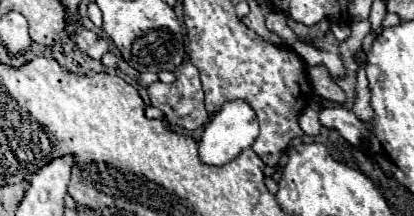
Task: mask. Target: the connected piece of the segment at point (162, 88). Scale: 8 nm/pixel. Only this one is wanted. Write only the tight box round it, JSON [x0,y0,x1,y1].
[148,61,208,131]

